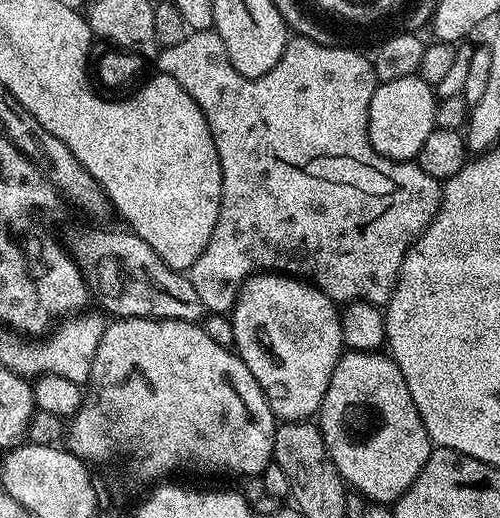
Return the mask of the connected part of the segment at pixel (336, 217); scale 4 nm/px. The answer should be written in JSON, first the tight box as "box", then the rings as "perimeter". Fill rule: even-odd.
{"box":[156,29,444,315],"perimeter":[[[199,29],[197,31],[187,32],[186,37],[180,39],[180,43],[176,43],[176,47],[162,49],[161,52],[157,54],[156,62],[157,61],[158,67],[156,67],[156,69],[158,73],[163,73],[172,79],[176,79],[176,83],[180,83],[180,87],[184,87],[184,91],[188,91],[188,95],[192,95],[192,99],[200,107],[200,111],[212,131],[212,139],[216,143],[216,155],[220,155],[220,167],[222,168],[222,202],[220,203],[220,215],[216,219],[216,227],[212,231],[212,239],[208,239],[208,247],[204,247],[204,255],[200,255],[200,259],[196,259],[196,263],[192,263],[192,267],[188,270],[188,276],[192,287],[196,291],[196,295],[200,295],[200,303],[202,304],[203,310],[210,315],[229,314],[231,310],[233,310],[234,304],[238,301],[238,293],[242,289],[242,284],[256,273],[285,273],[288,277],[297,277],[301,280],[308,281],[336,303],[366,301],[369,305],[375,307],[385,306],[387,302],[389,302],[390,296],[396,292],[398,273],[404,267],[407,251],[410,250],[410,246],[414,244],[414,241],[418,237],[421,237],[422,232],[429,229],[430,224],[436,220],[438,211],[444,204],[444,189],[440,182],[436,179],[432,179],[432,175],[425,173],[414,161],[393,161],[384,155],[380,155],[372,147],[370,136],[368,135],[368,107],[372,103],[372,95],[377,91],[380,82],[378,76],[374,74],[374,70],[367,65],[366,61],[363,61],[361,57],[355,57],[352,53],[334,53],[333,50],[320,49],[318,45],[310,41],[309,38],[294,35],[287,40],[286,46],[284,47],[284,55],[280,55],[280,63],[276,63],[276,67],[272,67],[272,71],[268,71],[259,77],[245,77],[244,75],[240,75],[240,71],[236,71],[236,67],[232,67],[232,59],[228,59],[228,51],[224,47],[224,39],[220,39],[220,35],[214,29]]]}

